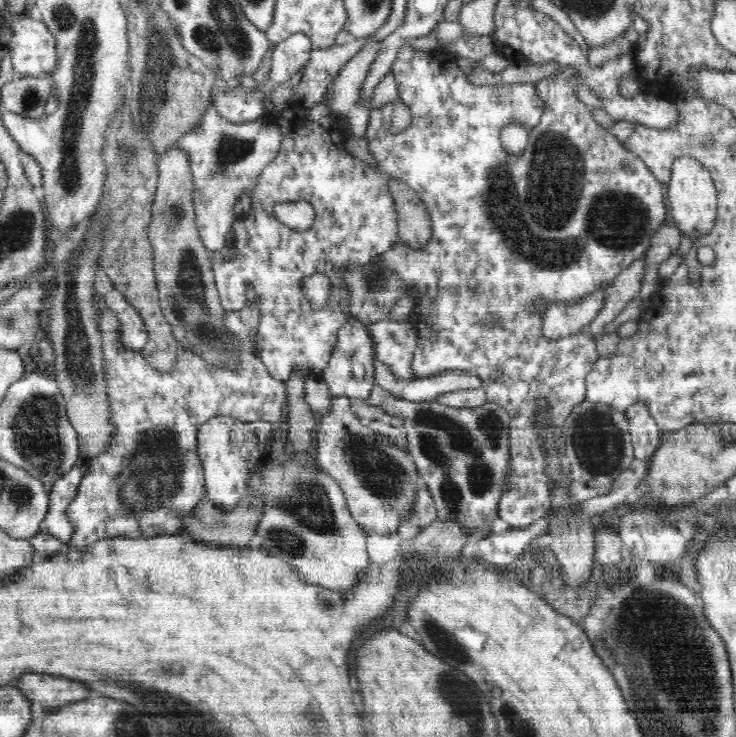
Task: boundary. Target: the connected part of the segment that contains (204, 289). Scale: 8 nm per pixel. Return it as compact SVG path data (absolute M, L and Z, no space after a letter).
M176 142L158 158L157 168L157 189L147 233L154 252L154 273L156 274L156 287L161 311L168 325L172 328L173 337L185 350L199 354L199 357L209 366L234 368L236 360L240 358L240 343L238 343L238 337L231 334L224 325L226 311L221 305L215 284L211 262L212 254L203 245L196 226L195 208L193 207L193 176L188 155L177 147Z

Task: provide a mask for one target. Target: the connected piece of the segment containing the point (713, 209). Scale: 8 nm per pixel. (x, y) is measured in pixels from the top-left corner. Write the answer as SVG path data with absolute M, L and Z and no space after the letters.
M683 155L673 162L666 191L670 210L672 210L672 220L676 222L676 228L682 231L682 234L697 239L714 226L717 217L718 193L710 172L696 159Z

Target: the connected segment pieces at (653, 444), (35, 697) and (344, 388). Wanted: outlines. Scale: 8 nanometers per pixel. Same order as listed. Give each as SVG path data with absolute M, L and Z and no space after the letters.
M636 403L624 413L628 419L635 459L651 457L660 446L662 431L650 416L648 407L644 403Z
M23 674L14 685L30 702L32 720L43 716L49 709L84 700L90 694L82 682L51 674Z
M351 316L339 331L338 342L326 368L321 372L321 378L329 386L333 397L357 398L365 401L369 398L375 383L374 360L375 342L368 333L368 325Z

